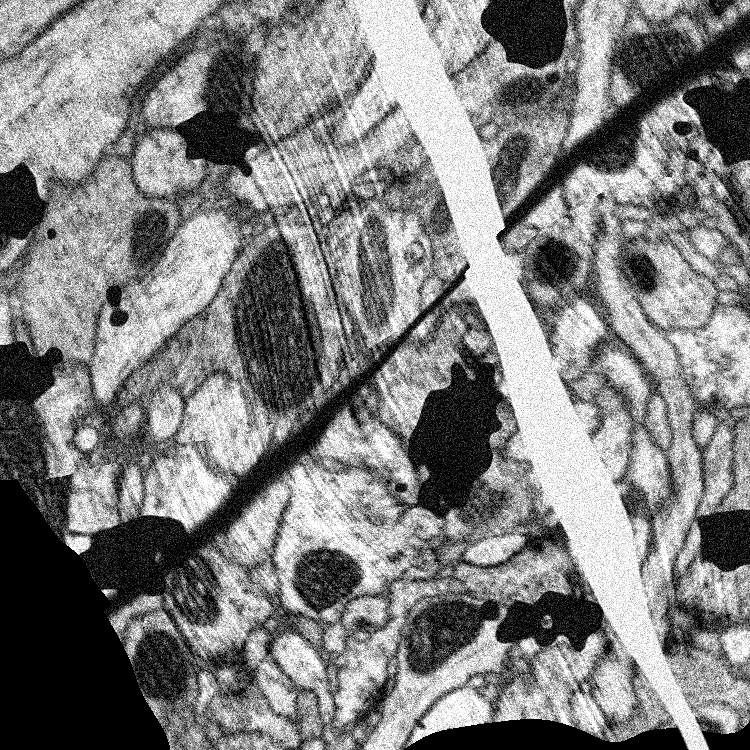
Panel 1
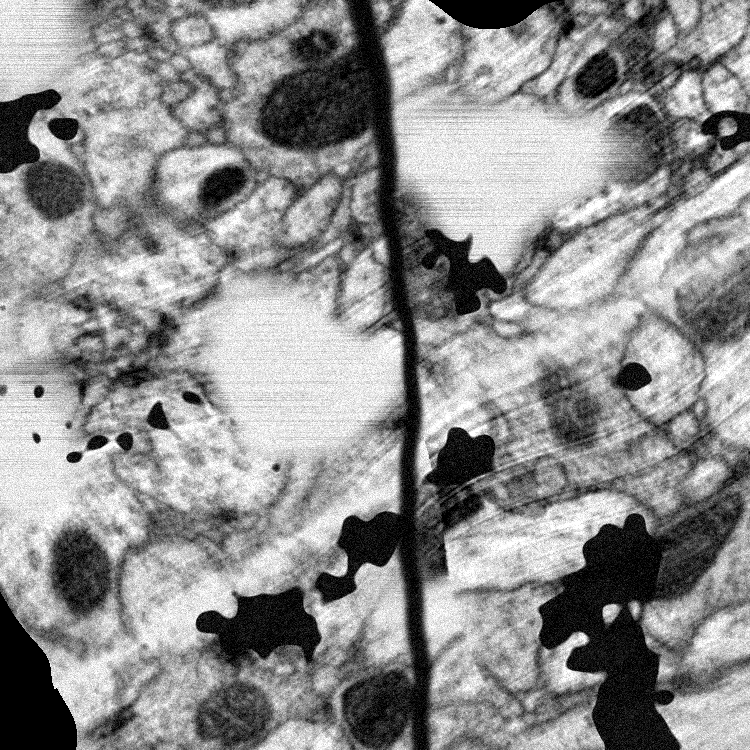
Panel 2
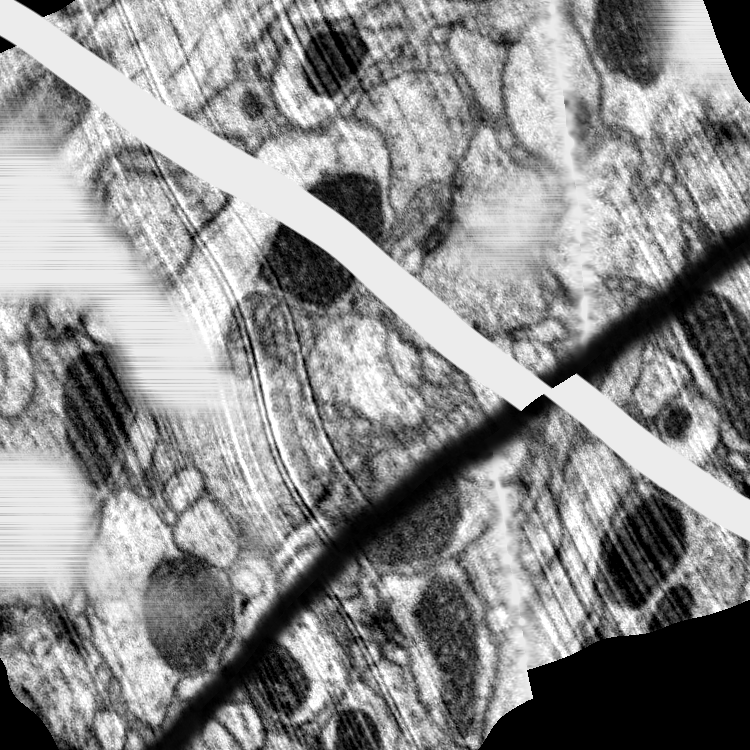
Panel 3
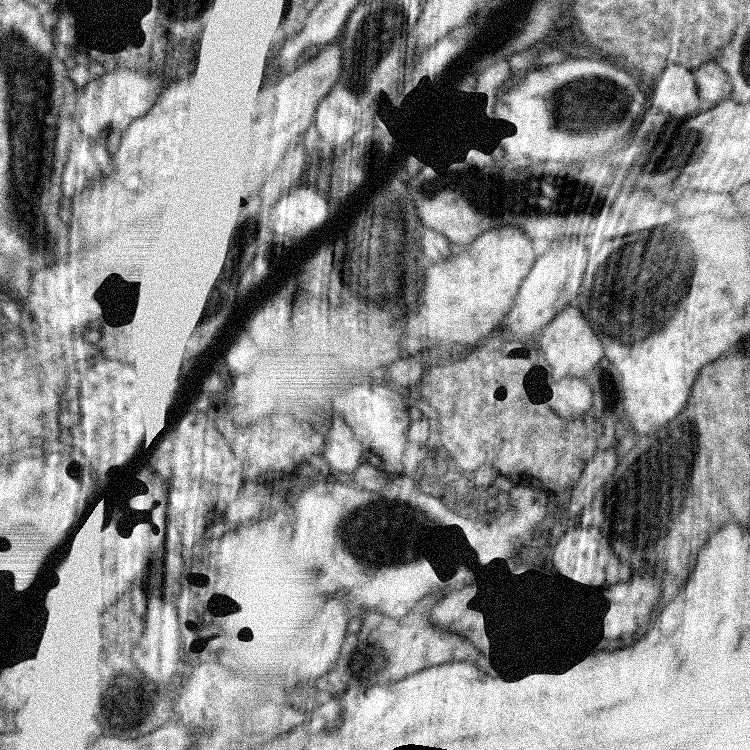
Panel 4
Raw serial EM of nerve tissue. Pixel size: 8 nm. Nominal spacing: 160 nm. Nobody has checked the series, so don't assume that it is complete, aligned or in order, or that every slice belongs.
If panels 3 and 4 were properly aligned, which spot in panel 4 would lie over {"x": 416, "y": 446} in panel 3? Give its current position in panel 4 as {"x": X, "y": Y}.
{"x": 374, "y": 353}

